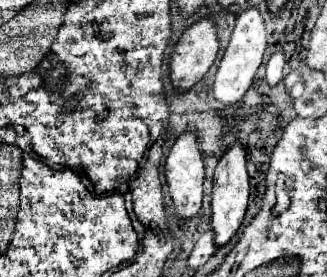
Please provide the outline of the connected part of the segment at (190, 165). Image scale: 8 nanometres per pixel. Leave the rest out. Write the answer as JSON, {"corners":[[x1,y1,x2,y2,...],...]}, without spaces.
{"corners":[[182,133,166,157,166,183,180,221,194,217,202,207,204,159,194,133]]}

